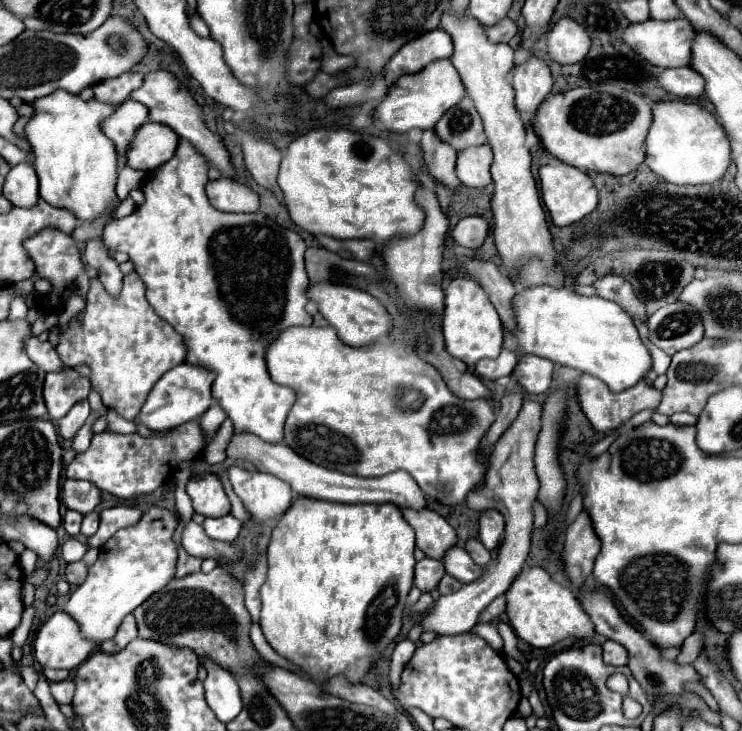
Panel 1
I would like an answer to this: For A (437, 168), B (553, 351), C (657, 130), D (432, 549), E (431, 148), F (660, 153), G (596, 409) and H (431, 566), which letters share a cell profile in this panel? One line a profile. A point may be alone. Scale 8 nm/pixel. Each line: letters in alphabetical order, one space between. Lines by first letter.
A E
B
C F
D
G
H

